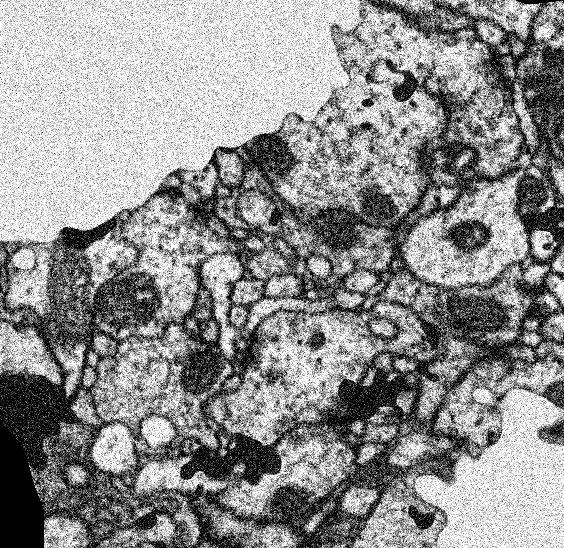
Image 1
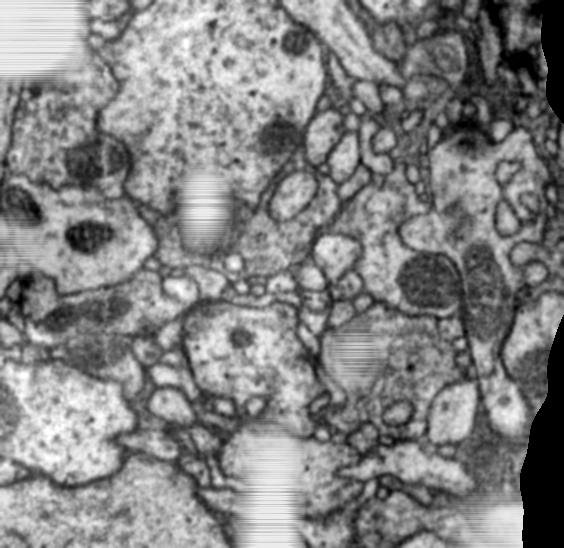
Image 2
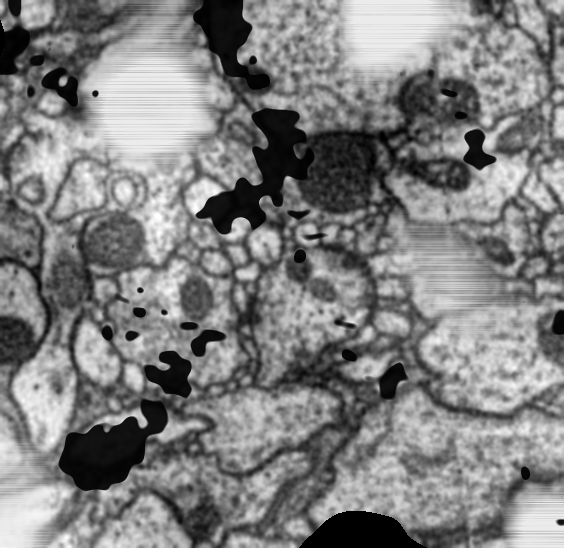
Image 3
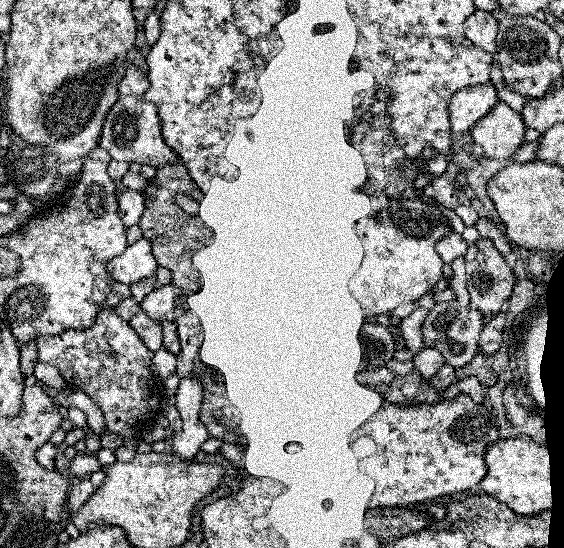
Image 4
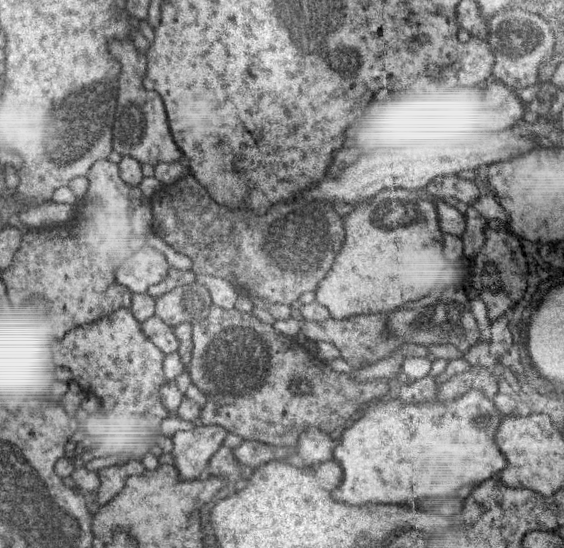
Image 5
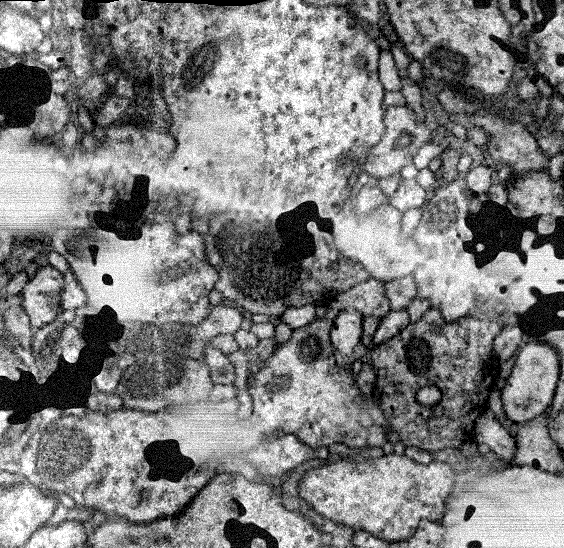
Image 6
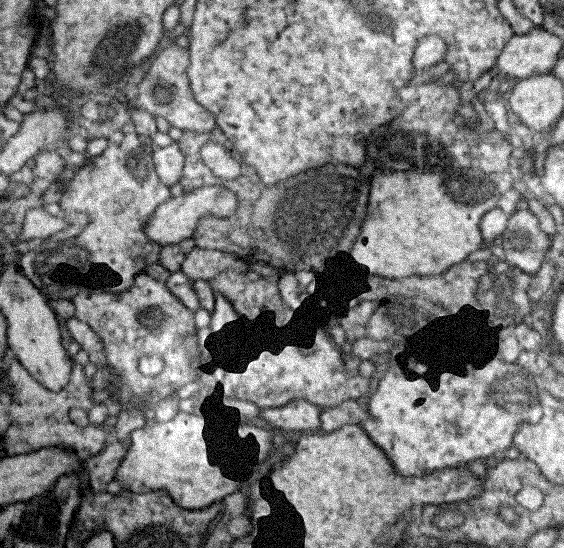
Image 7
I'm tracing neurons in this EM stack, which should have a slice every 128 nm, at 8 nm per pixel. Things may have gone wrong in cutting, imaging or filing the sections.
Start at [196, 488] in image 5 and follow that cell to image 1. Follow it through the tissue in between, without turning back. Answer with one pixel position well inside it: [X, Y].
[275, 484]

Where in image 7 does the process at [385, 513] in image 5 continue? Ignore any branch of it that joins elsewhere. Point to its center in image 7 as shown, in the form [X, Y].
[337, 501]

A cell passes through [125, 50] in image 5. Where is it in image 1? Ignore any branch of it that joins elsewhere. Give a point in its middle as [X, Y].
[231, 168]

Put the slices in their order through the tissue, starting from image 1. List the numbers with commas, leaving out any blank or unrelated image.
1, 2, 3, 6, 7, 4, 5

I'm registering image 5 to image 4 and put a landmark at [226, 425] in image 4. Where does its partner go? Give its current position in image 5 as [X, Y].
[247, 425]

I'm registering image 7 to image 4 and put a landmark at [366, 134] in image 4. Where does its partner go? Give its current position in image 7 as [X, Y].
[402, 97]

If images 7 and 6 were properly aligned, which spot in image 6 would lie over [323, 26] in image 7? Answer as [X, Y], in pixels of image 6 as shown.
[250, 75]

